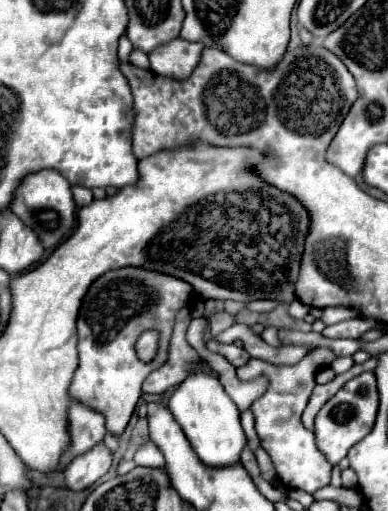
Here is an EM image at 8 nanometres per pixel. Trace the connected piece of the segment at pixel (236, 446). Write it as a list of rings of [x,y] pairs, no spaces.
[[[191,374],[173,392],[169,400],[169,410],[183,428],[201,462],[209,466],[231,466],[239,462],[239,454],[245,446],[245,432],[239,424],[239,410],[215,376]]]

